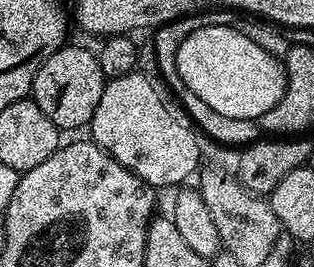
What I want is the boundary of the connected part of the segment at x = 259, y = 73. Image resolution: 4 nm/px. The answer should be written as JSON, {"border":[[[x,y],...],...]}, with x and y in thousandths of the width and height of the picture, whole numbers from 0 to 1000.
{"border":[[[745,94],[678,101],[621,97],[611,116],[611,127],[586,135],[583,161],[557,187],[557,262],[570,273],[573,300],[583,303],[580,318],[592,326],[592,333],[615,341],[678,419],[697,427],[701,446],[755,442],[755,449],[825,449],[838,427],[857,419],[863,404],[885,390],[911,341],[914,315],[914,277],[904,262],[904,236],[892,228],[885,213],[863,206],[857,191],[844,191],[828,169],[812,165],[793,135],[774,131]]]}

